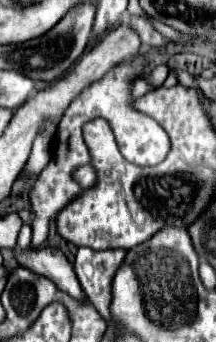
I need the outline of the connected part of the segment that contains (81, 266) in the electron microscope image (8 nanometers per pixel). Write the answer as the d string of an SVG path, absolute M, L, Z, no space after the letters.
M78 248L76 252L76 260L74 260L74 272L76 278L84 290L84 294L90 298L90 302L96 306L96 310L106 318L108 324L112 324L110 320L110 284L112 284L112 276L114 272L120 268L122 260L124 260L124 250L106 250L106 252L94 252L90 248Z

